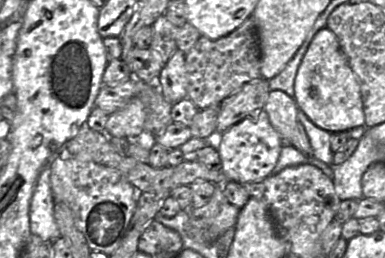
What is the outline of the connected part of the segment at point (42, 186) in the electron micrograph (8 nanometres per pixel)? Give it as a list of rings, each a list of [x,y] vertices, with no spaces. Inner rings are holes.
[[[46,165],[37,180],[29,210],[31,234],[54,241],[61,236],[54,218],[54,198],[51,190],[50,166]]]

